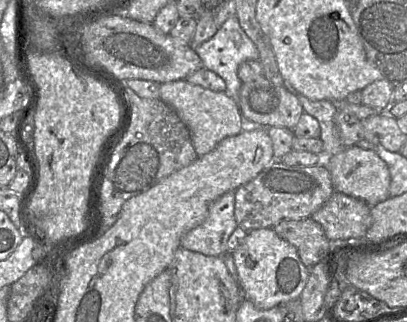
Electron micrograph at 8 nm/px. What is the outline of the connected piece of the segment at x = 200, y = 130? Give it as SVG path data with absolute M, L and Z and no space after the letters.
M185 79L162 83L159 99L169 105L188 127L198 157L211 152L223 139L239 134L247 124L238 103L226 92L216 92Z

